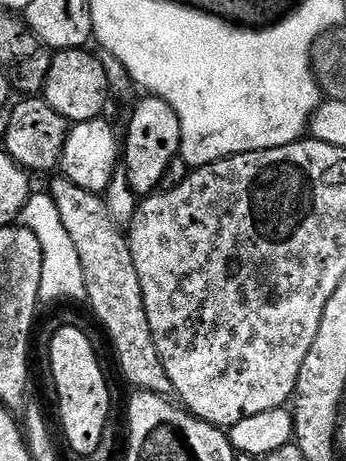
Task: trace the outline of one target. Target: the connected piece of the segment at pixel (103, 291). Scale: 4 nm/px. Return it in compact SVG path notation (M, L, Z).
M63 176L57 178L57 182L50 187L50 193L58 208L58 214L62 216L62 224L66 224L66 232L70 232L70 238L78 248L78 260L82 260L82 276L88 293L87 305L92 305L97 320L104 325L104 330L112 341L112 350L116 353L116 362L120 365L125 380L130 385L136 386L132 388L137 391L148 390L152 394L171 395L173 389L170 376L166 376L166 368L154 344L154 336L150 332L150 323L142 296L142 284L138 280L138 268L134 268L134 256L128 247L125 231L112 218L107 201L101 195L90 192L86 188L78 188L69 178Z

